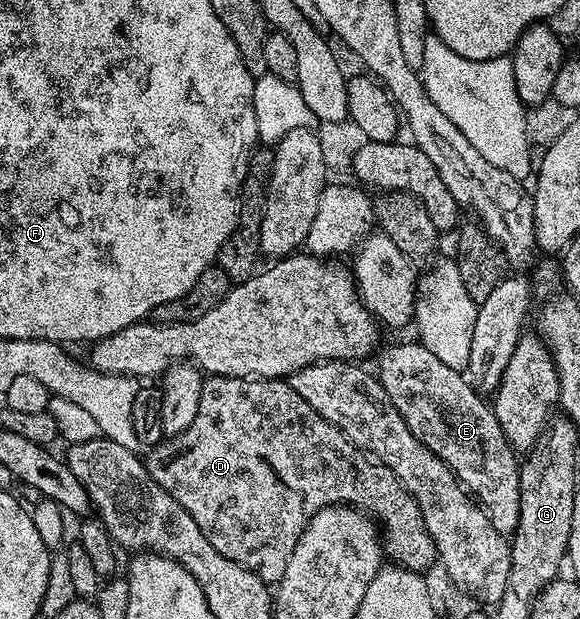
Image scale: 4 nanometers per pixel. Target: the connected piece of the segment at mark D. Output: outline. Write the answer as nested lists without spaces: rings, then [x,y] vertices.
[[[209,376],[205,380],[202,395],[198,399],[198,415],[194,415],[194,423],[190,423],[190,427],[186,427],[186,431],[181,437],[171,438],[167,443],[155,446],[149,453],[152,454],[146,457],[146,464],[150,475],[170,495],[174,495],[174,499],[178,499],[178,503],[182,503],[182,507],[188,512],[190,519],[194,519],[194,523],[198,523],[202,535],[206,535],[206,539],[210,539],[210,547],[214,547],[214,551],[218,551],[218,555],[226,555],[226,559],[234,559],[234,563],[254,571],[254,575],[258,575],[258,579],[263,581],[280,582],[286,571],[286,563],[290,563],[290,555],[294,555],[294,547],[298,547],[298,539],[302,539],[302,531],[306,531],[310,519],[314,519],[314,515],[318,515],[318,511],[331,505],[350,505],[353,509],[371,515],[382,530],[382,553],[389,562],[402,565],[406,569],[413,569],[415,573],[419,574],[423,574],[424,569],[430,568],[432,564],[434,566],[437,564],[436,544],[433,543],[426,531],[422,511],[418,511],[418,503],[412,498],[410,491],[406,491],[406,487],[402,487],[402,483],[396,478],[394,471],[390,471],[386,466],[369,457],[367,453],[357,449],[355,443],[342,430],[331,425],[326,419],[322,419],[322,415],[318,415],[318,411],[314,411],[314,407],[310,407],[310,403],[306,403],[306,399],[302,399],[302,395],[298,395],[298,391],[294,391],[287,380]]]

